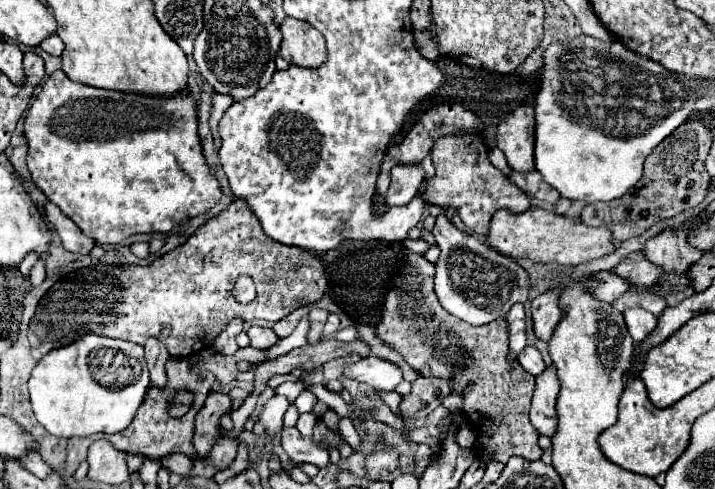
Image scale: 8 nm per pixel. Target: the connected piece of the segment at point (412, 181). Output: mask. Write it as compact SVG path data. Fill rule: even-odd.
M396 165L392 167L392 181L386 193L386 207L408 205L418 193L424 179L424 169L420 165Z

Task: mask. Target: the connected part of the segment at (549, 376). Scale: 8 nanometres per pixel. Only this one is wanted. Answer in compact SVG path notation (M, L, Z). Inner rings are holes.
M550 367L542 375L536 377L536 389L530 409L530 421L538 429L538 433L546 437L554 437L558 417L556 417L556 397L560 391L560 383L556 377L556 369Z

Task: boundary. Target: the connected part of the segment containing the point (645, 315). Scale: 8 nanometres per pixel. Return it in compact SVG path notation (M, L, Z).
M632 307L632 309L626 309L624 311L624 319L626 319L626 325L628 325L628 331L632 335L632 339L638 343L642 339L646 339L646 335L650 335L656 327L656 317L652 313L648 313L646 309L642 307Z

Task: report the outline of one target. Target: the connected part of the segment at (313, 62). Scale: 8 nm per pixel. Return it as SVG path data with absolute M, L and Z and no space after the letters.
M286 17L280 23L284 41L280 47L280 57L290 65L298 67L320 67L326 61L326 43L318 29L312 25Z

